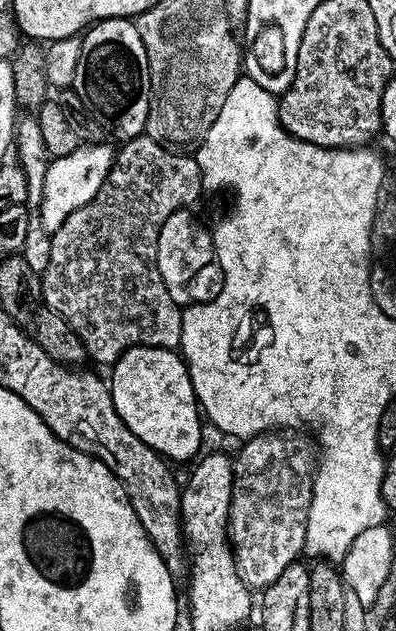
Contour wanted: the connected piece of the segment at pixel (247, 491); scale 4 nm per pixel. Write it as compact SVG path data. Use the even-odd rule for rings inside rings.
M293 429L270 431L254 435L240 444L241 452L233 459L233 496L230 501L228 540L232 544L235 565L239 577L250 589L270 587L287 569L287 565L298 562L305 549L307 517L313 496L313 477L319 462L319 447L305 433Z

